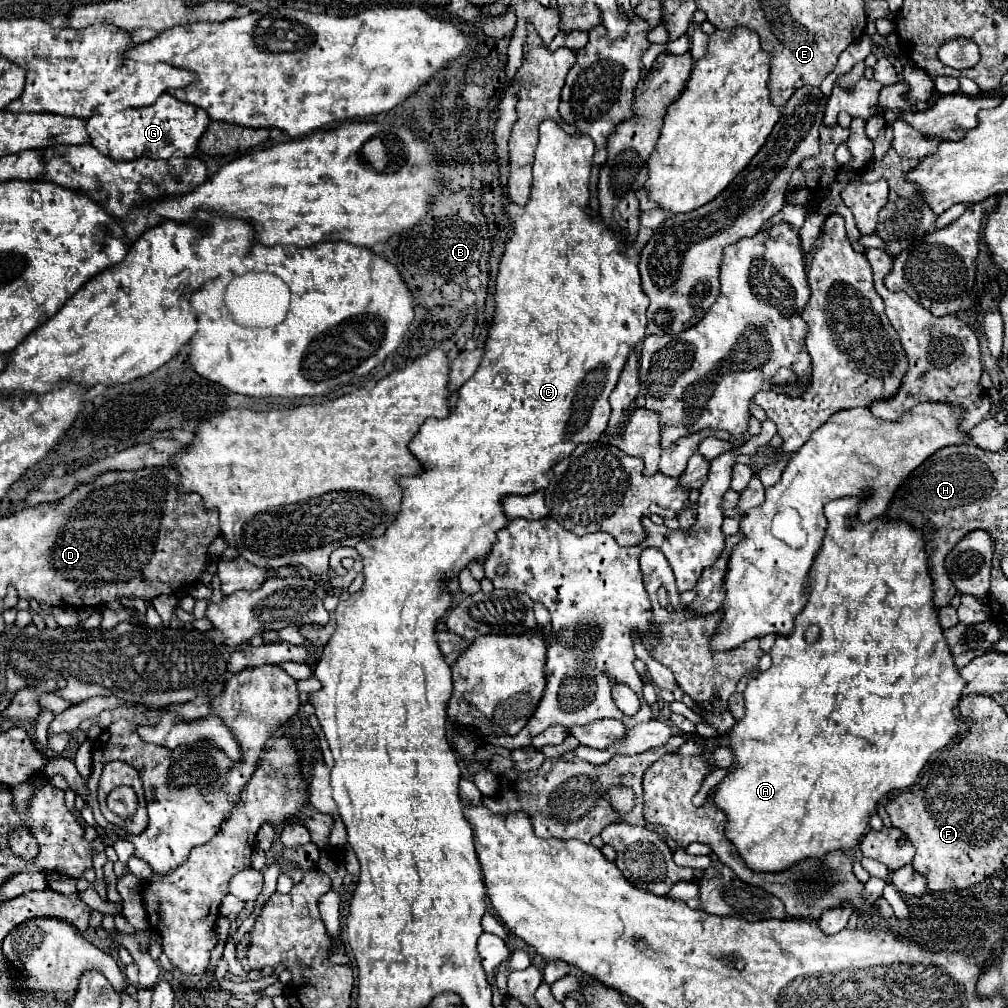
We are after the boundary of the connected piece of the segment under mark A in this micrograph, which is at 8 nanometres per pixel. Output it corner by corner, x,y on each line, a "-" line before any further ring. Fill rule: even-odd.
858,497
836,499
824,507
828,529
822,541
822,547
814,559
814,565
808,575
808,601
802,613
794,619
794,631
786,637
778,635
776,643
770,651
772,667
748,681
744,691
744,707
746,713
730,731
730,747
734,751
734,763
728,767
722,783
714,787
714,805
726,813
726,837
732,841
746,867
756,873
778,873
786,871
802,859
808,857
826,857
830,851
848,851
856,847
862,835
868,833
868,821
876,811
876,803
894,789
910,787
932,753
940,751
948,745
948,741
958,733
958,723
954,717
954,707
962,699
962,689
966,687
962,677
958,675
958,667
950,657
946,639
942,635
942,627
938,623
938,609
932,605
932,579
928,573
926,553
922,549
922,533
914,533
908,525
894,525
892,521
874,519
870,523
856,523
852,529
846,527
848,513
854,513
862,503
-
810,625
820,627
820,637
814,643
806,643
804,631

